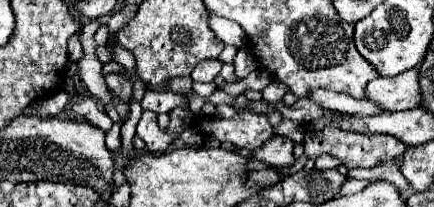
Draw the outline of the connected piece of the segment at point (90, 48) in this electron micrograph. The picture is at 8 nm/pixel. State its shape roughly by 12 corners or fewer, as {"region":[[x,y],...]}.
{"region":[[103,23],[83,25],[81,45],[85,57],[77,63],[89,93],[97,97],[105,113],[119,123],[113,99],[95,57],[93,33]]}

